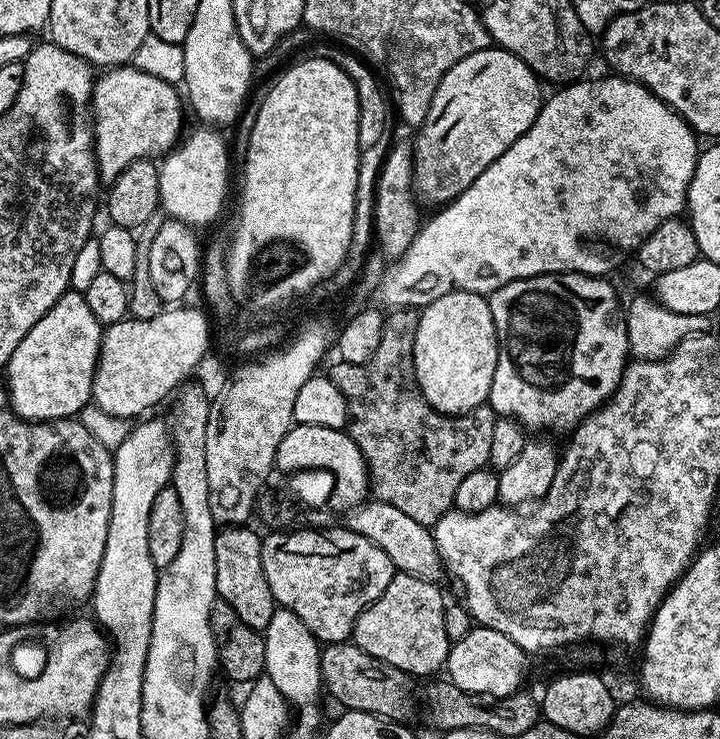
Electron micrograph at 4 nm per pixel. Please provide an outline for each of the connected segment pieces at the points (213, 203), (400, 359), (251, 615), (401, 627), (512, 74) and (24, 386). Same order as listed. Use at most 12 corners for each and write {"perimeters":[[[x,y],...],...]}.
{"perimeters":[[[196,126],[159,161],[165,217],[219,218],[228,144]],[[419,311],[330,375],[371,495],[434,526],[488,464],[487,402],[447,416],[414,370]],[[224,526],[214,542],[216,595],[264,630],[277,602],[262,536]],[[396,572],[351,643],[413,678],[448,663],[436,582]],[[497,46],[450,66],[414,139],[425,205],[464,193],[540,113]],[[66,291],[8,360],[22,420],[92,400],[102,326]]]}

